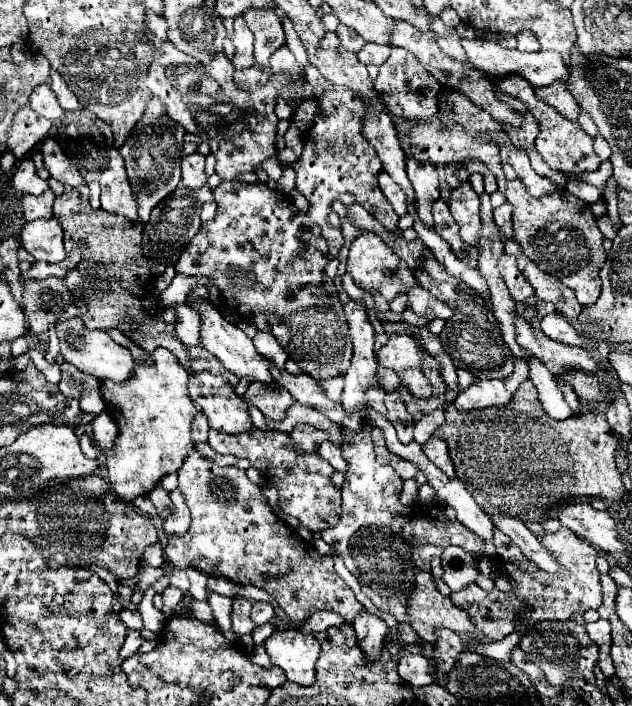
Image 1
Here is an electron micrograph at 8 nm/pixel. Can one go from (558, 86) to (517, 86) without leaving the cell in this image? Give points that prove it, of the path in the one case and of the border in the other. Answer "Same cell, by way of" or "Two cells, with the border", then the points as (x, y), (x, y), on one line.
Two cells, with the border (535, 88), (535, 94), (538, 99), (556, 109), (562, 117), (577, 122)

